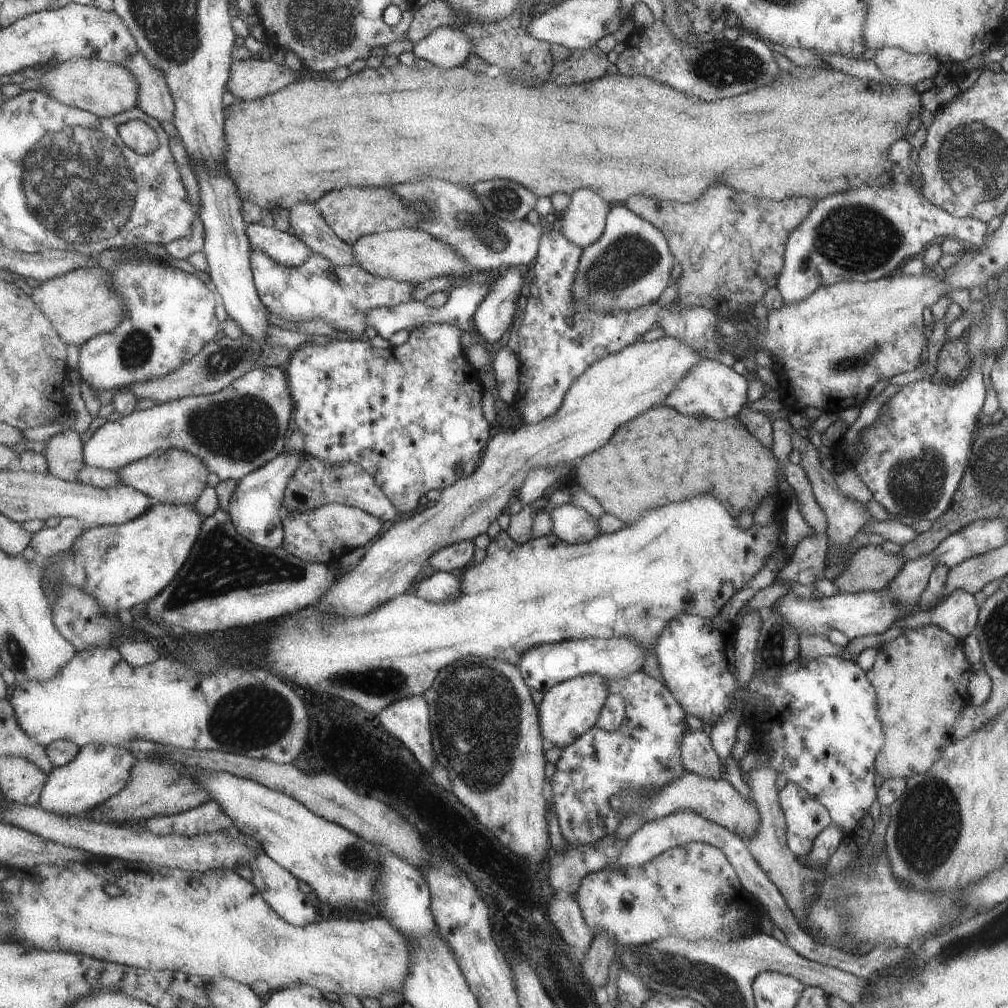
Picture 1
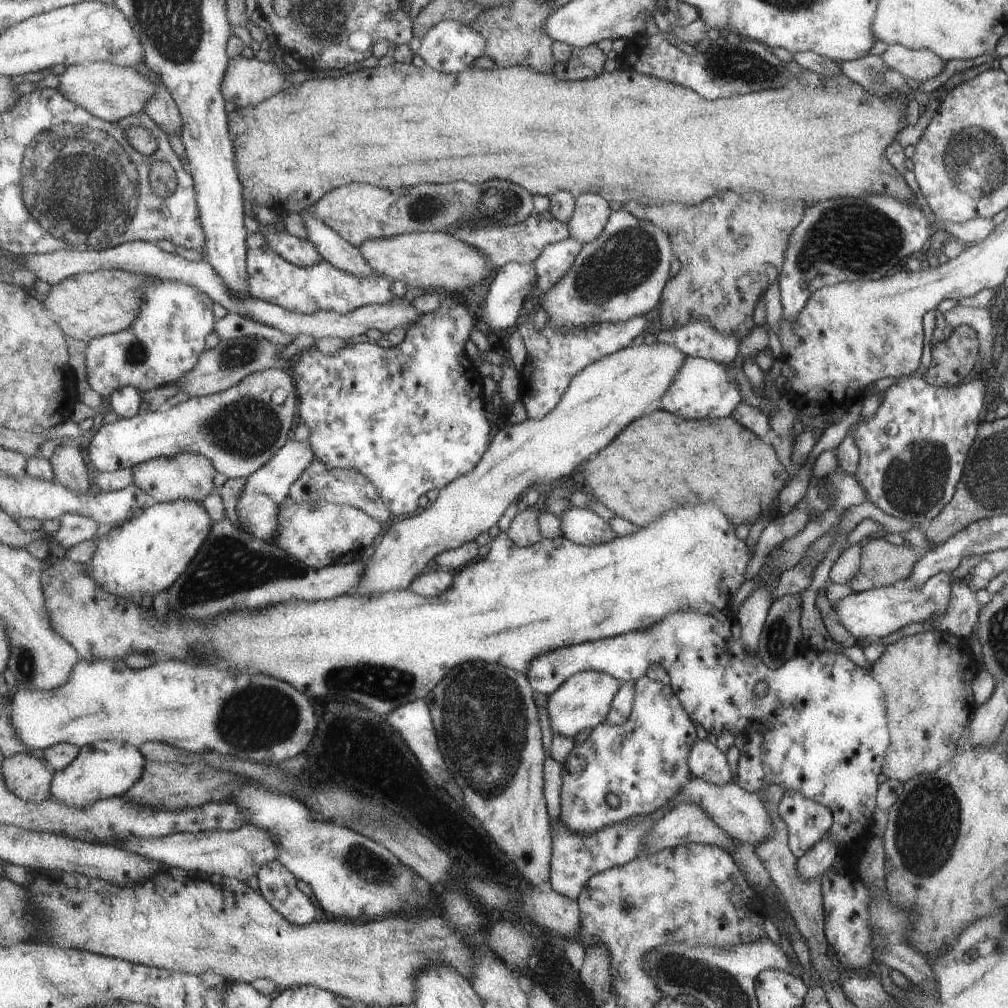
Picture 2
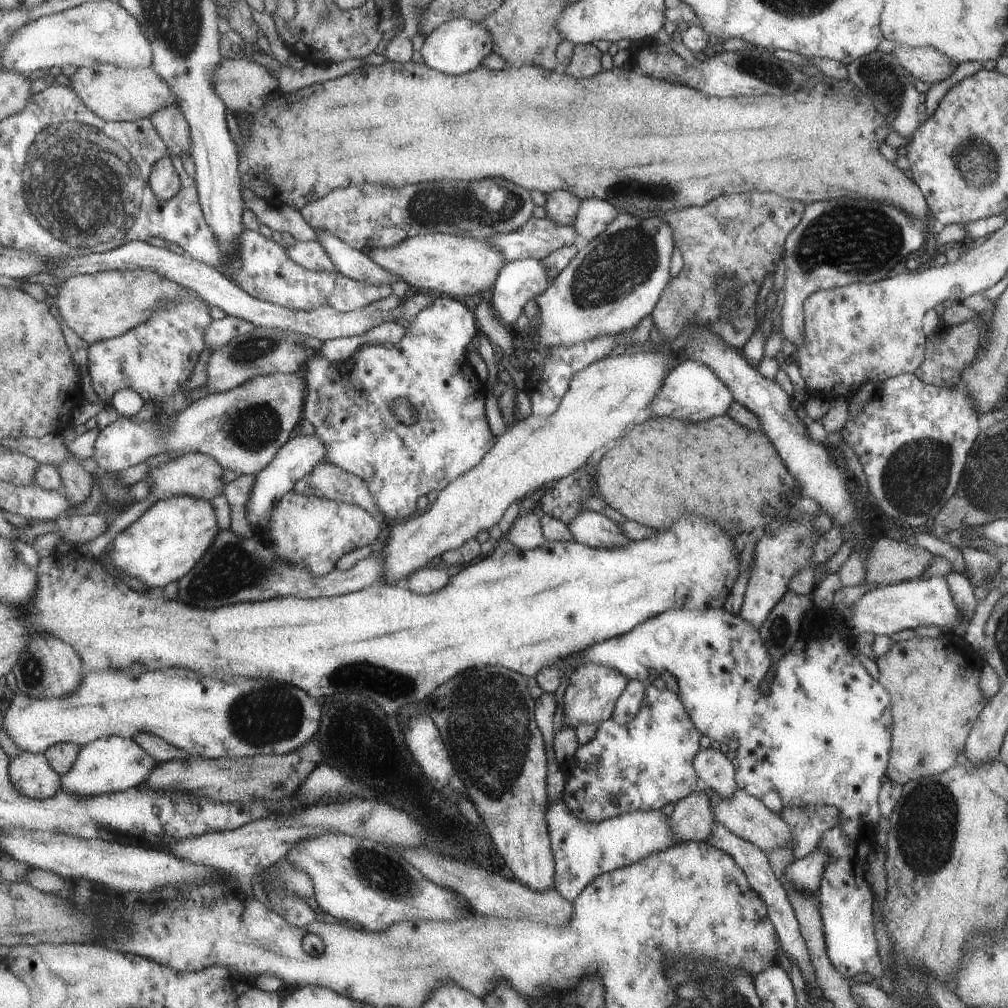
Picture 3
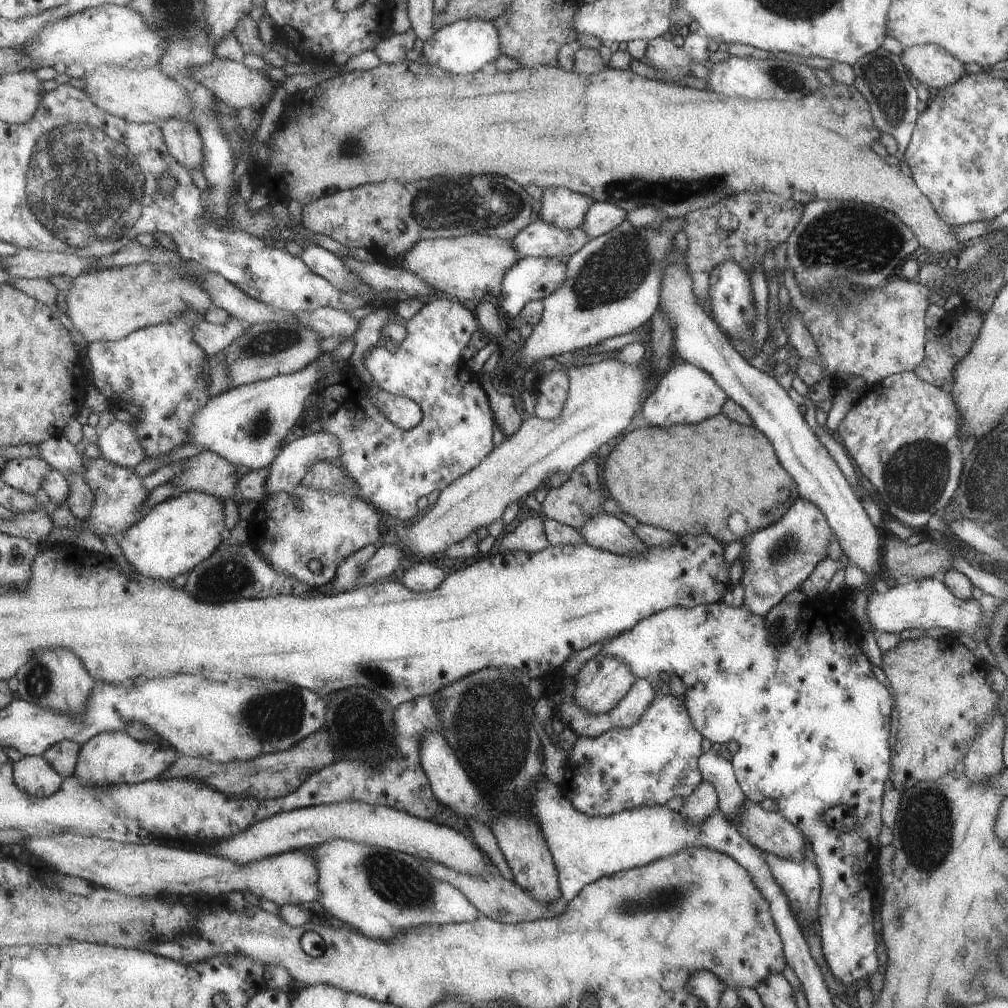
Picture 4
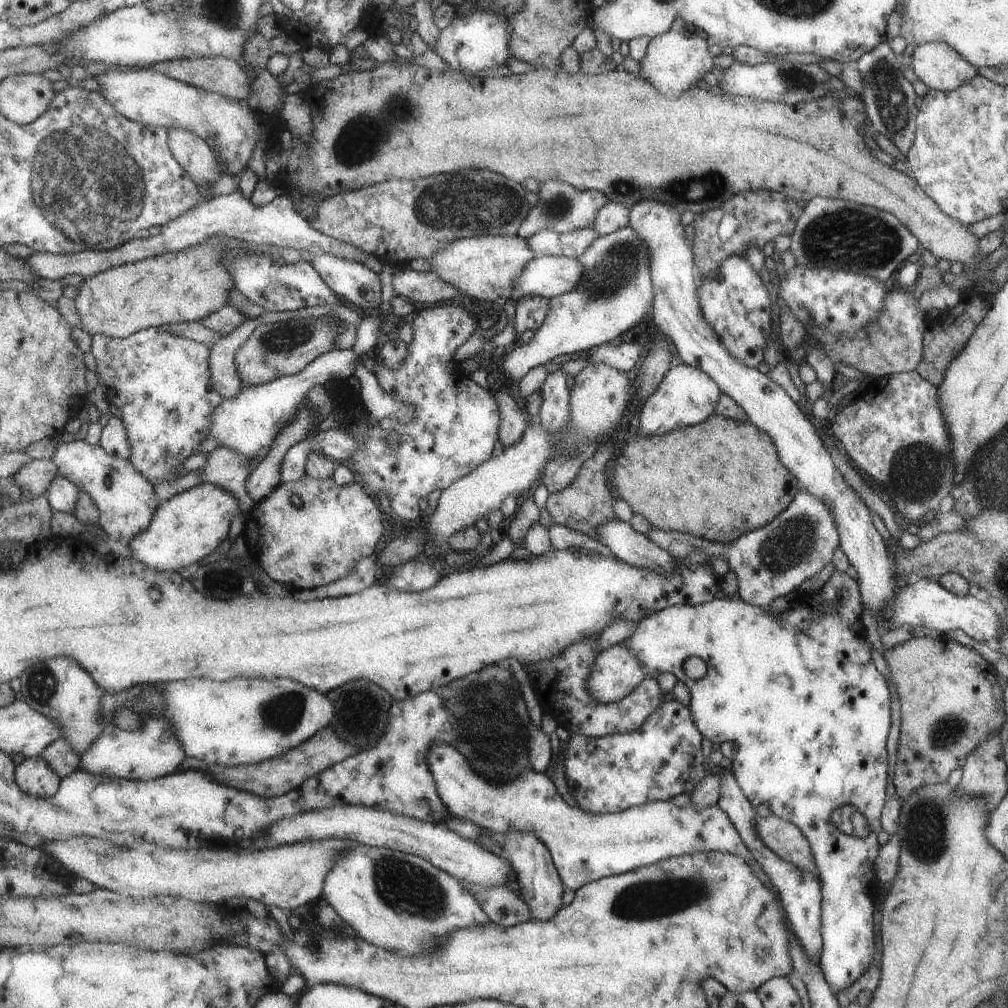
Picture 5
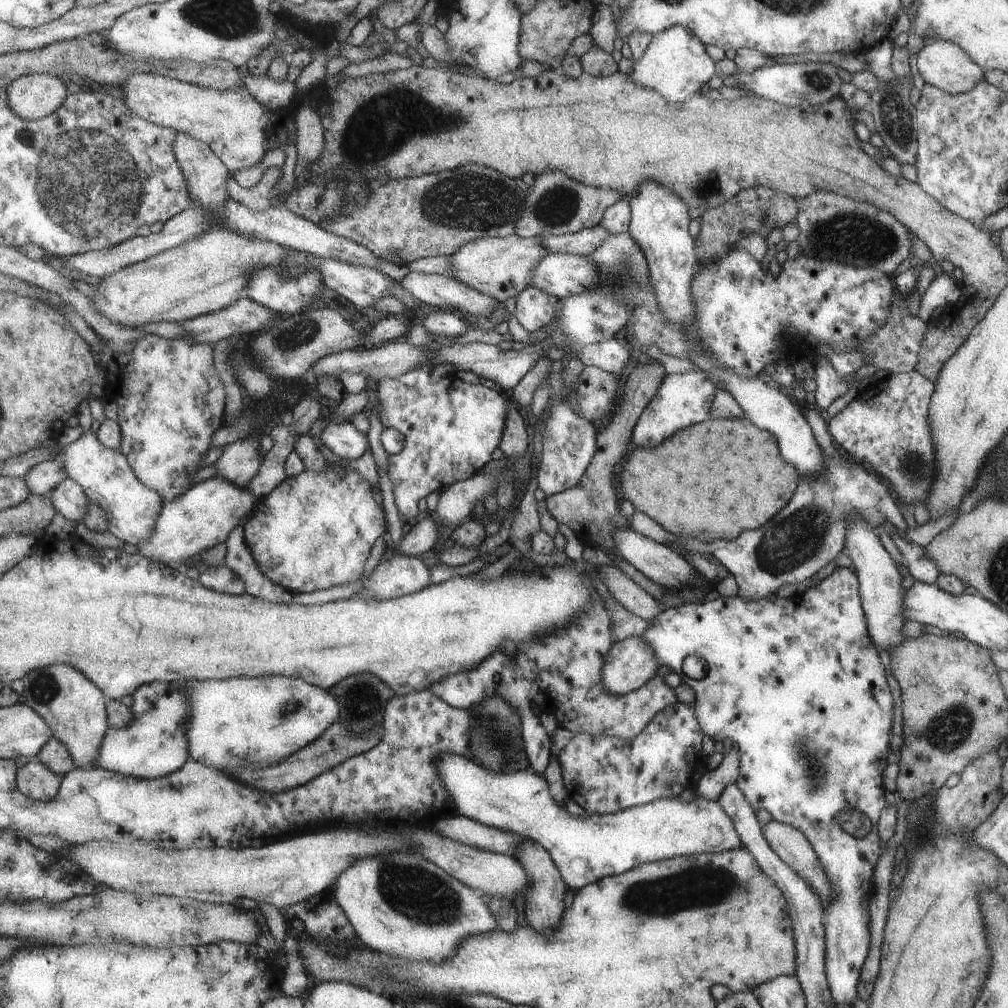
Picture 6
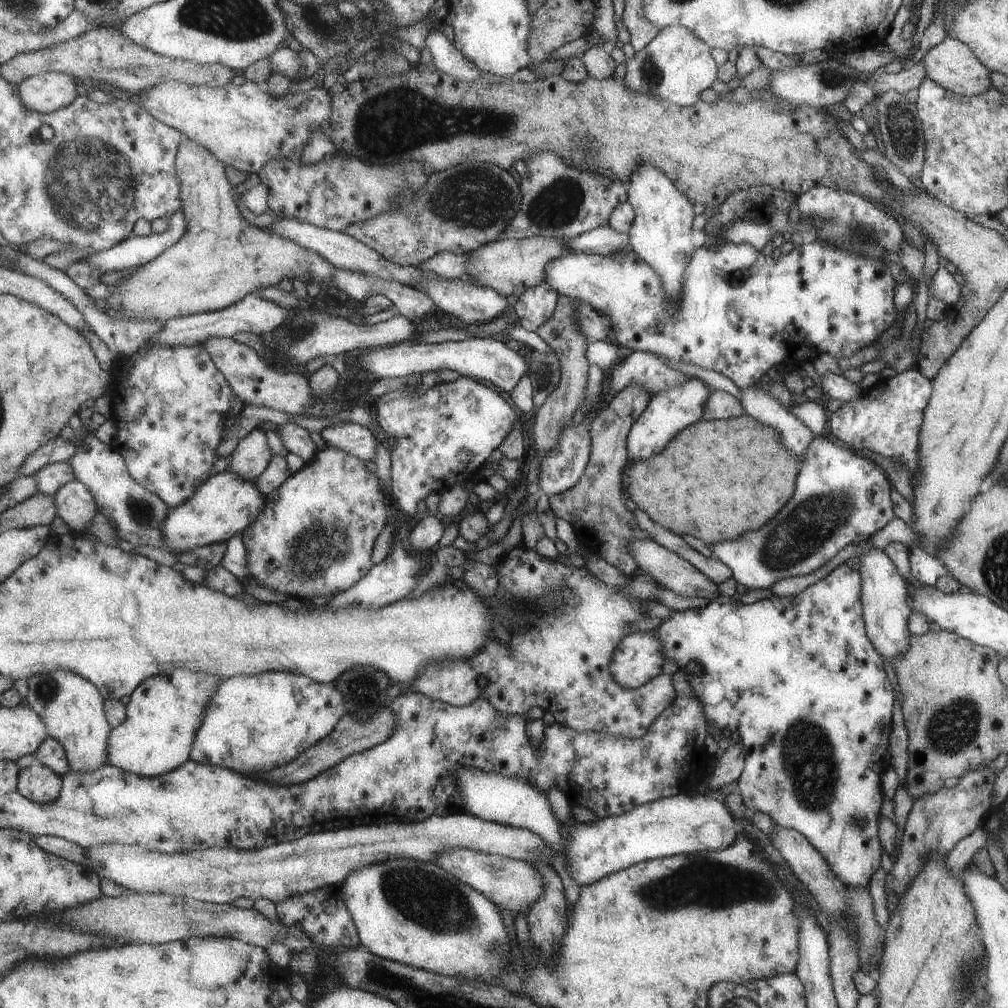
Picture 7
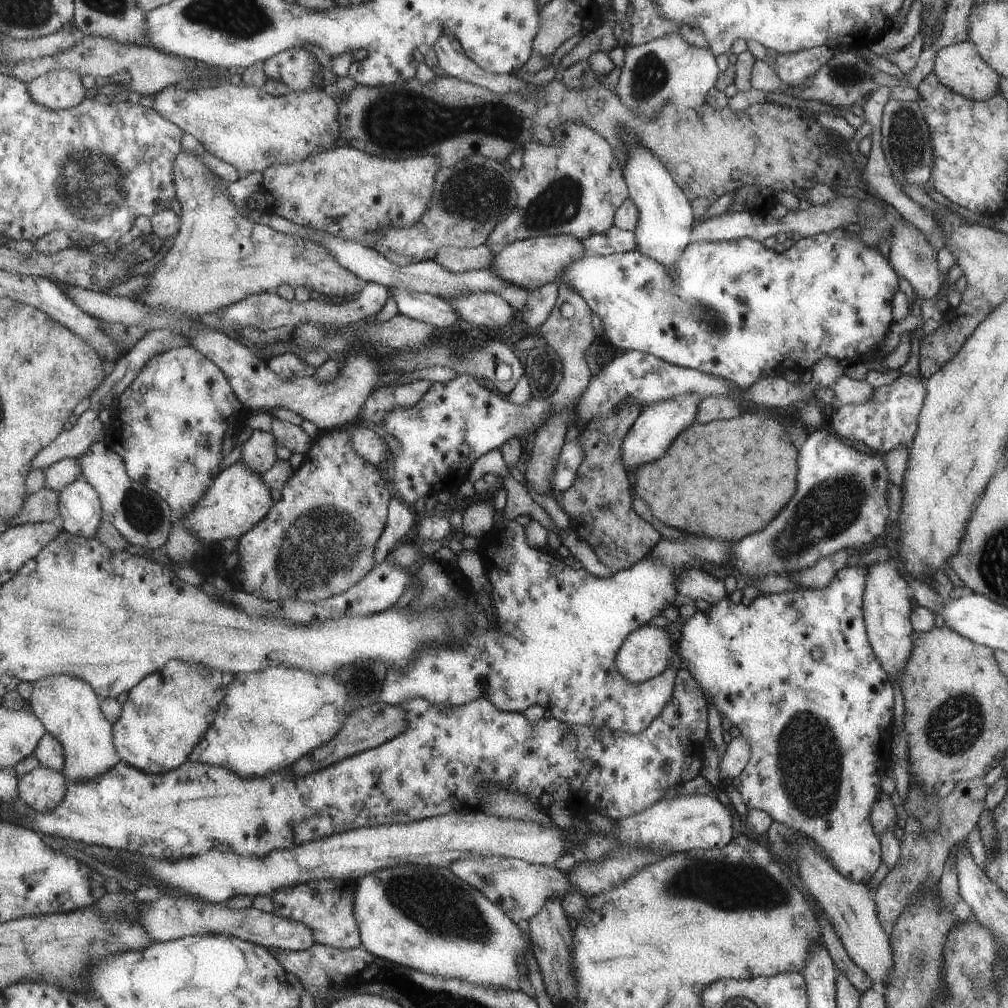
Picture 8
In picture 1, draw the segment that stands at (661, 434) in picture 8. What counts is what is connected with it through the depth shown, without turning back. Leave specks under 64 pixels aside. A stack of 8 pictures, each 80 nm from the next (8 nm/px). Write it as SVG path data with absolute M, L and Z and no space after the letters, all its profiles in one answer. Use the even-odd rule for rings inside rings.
M705 359L691 369L684 379L677 382L676 388L664 400L664 406L675 408L685 416L703 416L713 420L735 417L744 408L747 396L747 382L744 376L733 371L724 363Z

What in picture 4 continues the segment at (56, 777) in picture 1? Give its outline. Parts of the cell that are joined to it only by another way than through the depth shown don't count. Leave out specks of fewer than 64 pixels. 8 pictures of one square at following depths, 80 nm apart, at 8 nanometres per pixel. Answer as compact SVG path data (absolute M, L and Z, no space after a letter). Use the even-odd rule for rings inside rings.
M105 731L82 745L76 775L93 786L142 783L161 778L178 758L178 751L167 739L161 738L158 743L143 742L127 731Z

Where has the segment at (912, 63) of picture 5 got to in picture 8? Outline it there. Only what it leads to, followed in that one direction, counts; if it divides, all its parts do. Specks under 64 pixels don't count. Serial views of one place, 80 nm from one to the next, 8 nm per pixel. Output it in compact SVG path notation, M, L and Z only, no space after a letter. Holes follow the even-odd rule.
M969 40L953 43L939 49L934 56L932 70L936 77L955 94L976 101L987 101L999 94L1001 76L981 58L976 46Z

